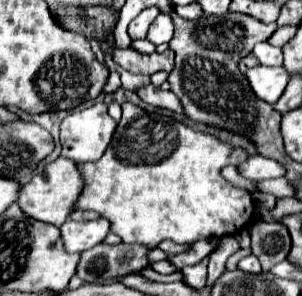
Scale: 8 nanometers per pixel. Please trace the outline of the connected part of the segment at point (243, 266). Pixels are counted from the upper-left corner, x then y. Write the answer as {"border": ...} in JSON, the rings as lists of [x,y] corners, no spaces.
{"border":[[[249,255],[249,257],[241,259],[239,269],[245,271],[245,273],[261,273],[261,265],[259,265],[259,259],[255,255]]]}

